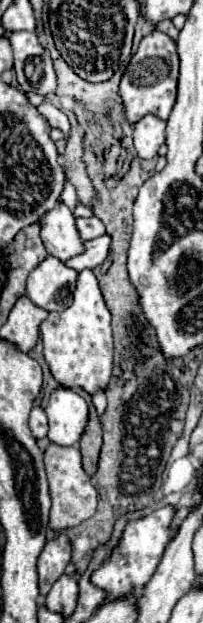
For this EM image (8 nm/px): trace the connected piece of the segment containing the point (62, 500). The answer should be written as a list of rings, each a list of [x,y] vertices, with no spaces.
[[[50,443],[44,451],[44,463],[46,463],[46,473],[48,473],[48,483],[50,483],[50,495],[52,495],[52,509],[50,509],[50,527],[54,531],[62,531],[68,527],[74,527],[88,517],[94,515],[96,511],[96,501],[98,493],[82,469],[82,459],[80,459],[80,449],[78,447],[60,447]]]

